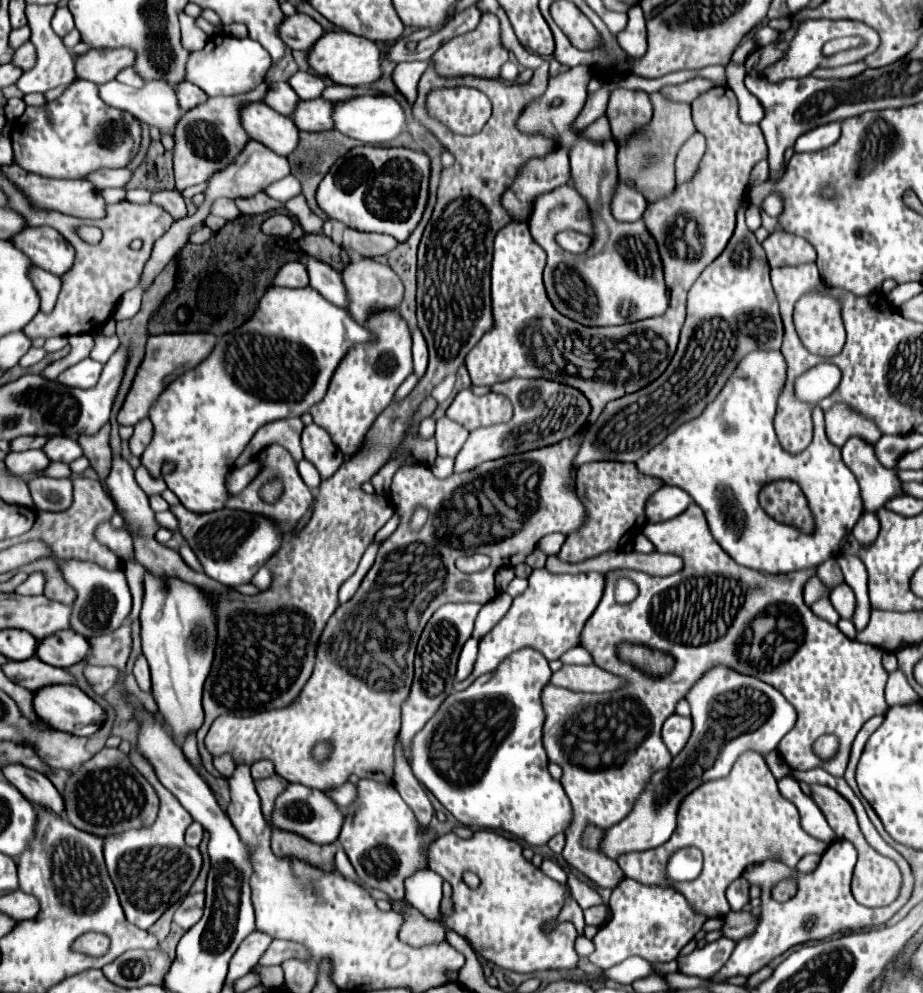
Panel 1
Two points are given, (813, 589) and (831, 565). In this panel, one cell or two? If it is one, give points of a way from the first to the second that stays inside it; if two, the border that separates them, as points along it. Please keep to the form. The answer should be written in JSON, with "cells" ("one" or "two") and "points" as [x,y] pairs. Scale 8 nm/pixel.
{"cells":"two","points":[[816,575],[816,577],[820,580],[820,583],[822,583],[822,585],[826,587],[826,589],[830,589]]}

